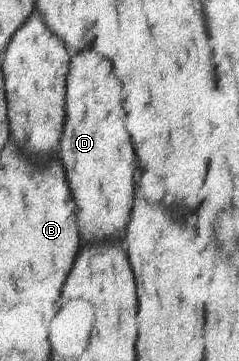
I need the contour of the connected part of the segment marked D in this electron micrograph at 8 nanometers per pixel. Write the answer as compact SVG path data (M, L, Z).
M84 50L71 57L69 70L68 96L66 96L66 130L62 134L62 162L66 174L70 174L70 188L80 204L80 230L88 230L92 236L84 236L90 242L94 236L126 236L126 226L130 222L130 212L134 206L134 174L138 170L138 158L134 152L132 136L126 128L128 114L122 100L122 82L114 74L112 62L98 54L96 50Z

